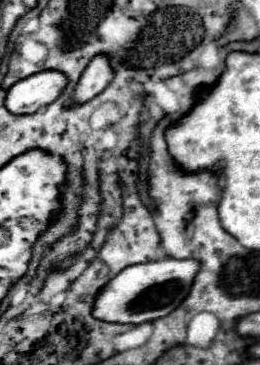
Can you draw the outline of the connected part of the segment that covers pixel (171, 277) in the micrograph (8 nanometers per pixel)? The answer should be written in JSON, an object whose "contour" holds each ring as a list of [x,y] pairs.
{"contour":[[[164,258],[156,262],[128,266],[126,270],[122,270],[122,274],[112,278],[98,292],[98,298],[94,302],[94,316],[104,322],[120,322],[120,324],[144,324],[164,318],[186,300],[198,272],[200,272],[198,260],[178,260],[178,258]]]}

